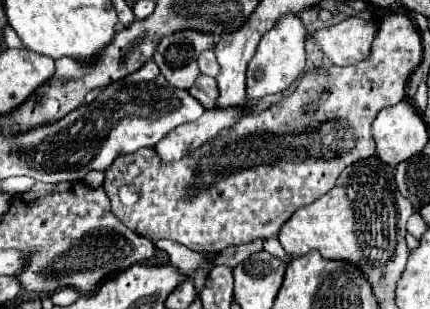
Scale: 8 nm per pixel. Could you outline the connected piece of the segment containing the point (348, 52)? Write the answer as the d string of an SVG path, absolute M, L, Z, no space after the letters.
M351 16L331 28L319 30L315 42L323 48L331 64L351 66L367 60L377 32L379 30L373 22Z

